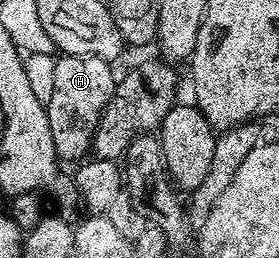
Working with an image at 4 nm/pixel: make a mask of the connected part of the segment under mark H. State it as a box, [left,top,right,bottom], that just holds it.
[45,55,117,162]

